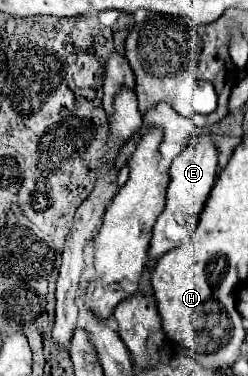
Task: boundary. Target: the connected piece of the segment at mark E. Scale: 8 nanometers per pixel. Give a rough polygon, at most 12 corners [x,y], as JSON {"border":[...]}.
{"border":[[197,136],[171,164],[149,264],[193,234],[217,170],[217,144]]}

